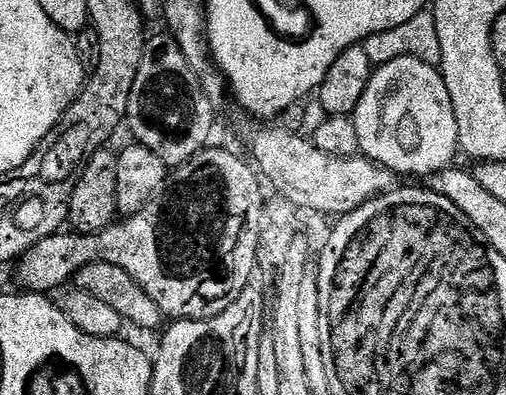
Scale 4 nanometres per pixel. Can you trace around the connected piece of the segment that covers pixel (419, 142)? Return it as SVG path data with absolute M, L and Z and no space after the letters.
M397 58L374 67L353 117L359 154L379 163L384 170L392 170L396 176L436 174L454 163L451 161L459 150L457 116L453 116L449 88L445 88L445 80L436 67L419 59Z

